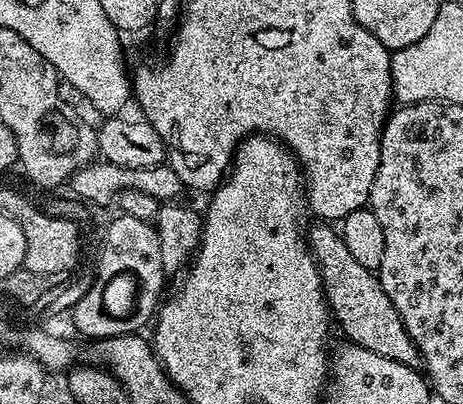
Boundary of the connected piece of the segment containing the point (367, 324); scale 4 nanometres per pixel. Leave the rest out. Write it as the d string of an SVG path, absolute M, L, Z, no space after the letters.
M315 223L306 230L305 240L315 257L319 274L323 280L323 298L327 300L327 308L334 324L343 328L343 333L352 345L365 347L365 351L374 351L376 355L385 355L385 359L394 359L397 363L405 363L405 367L419 369L421 358L409 331L401 323L401 315L397 315L397 307L385 295L378 276L372 270L361 267L357 259L353 259L349 247L345 247L342 236L335 233L330 224Z

